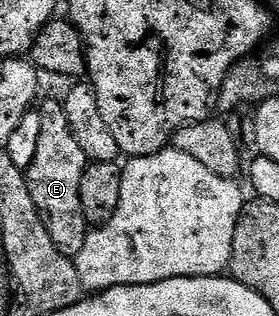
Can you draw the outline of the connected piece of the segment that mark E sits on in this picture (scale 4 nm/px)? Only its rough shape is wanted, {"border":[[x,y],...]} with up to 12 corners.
{"border":[[60,99],[39,104],[25,181],[51,242],[80,257],[91,161]]}

